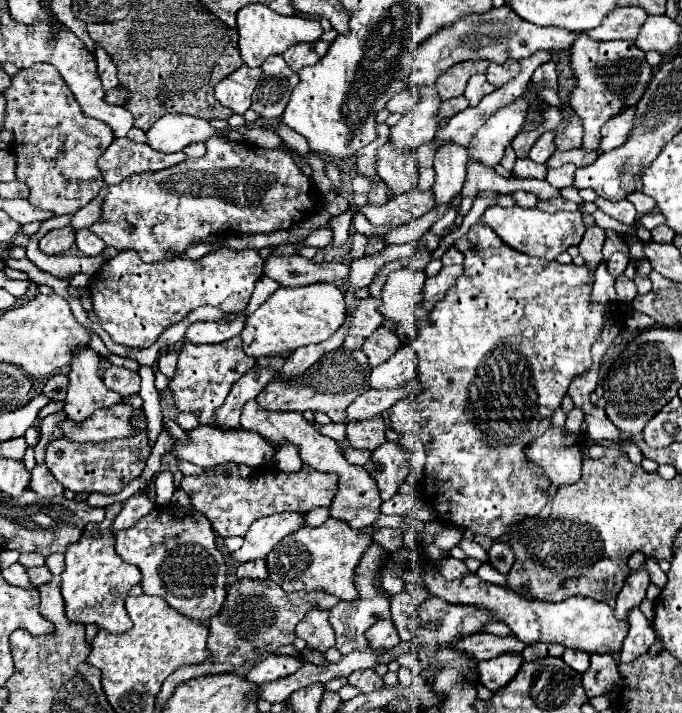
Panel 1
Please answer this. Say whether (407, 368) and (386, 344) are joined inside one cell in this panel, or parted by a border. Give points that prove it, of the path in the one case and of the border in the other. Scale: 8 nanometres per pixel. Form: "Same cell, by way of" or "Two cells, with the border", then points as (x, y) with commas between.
Two cells, with the border (372, 367), (379, 366), (379, 364), (383, 364), (383, 362), (386, 362), (402, 345)

